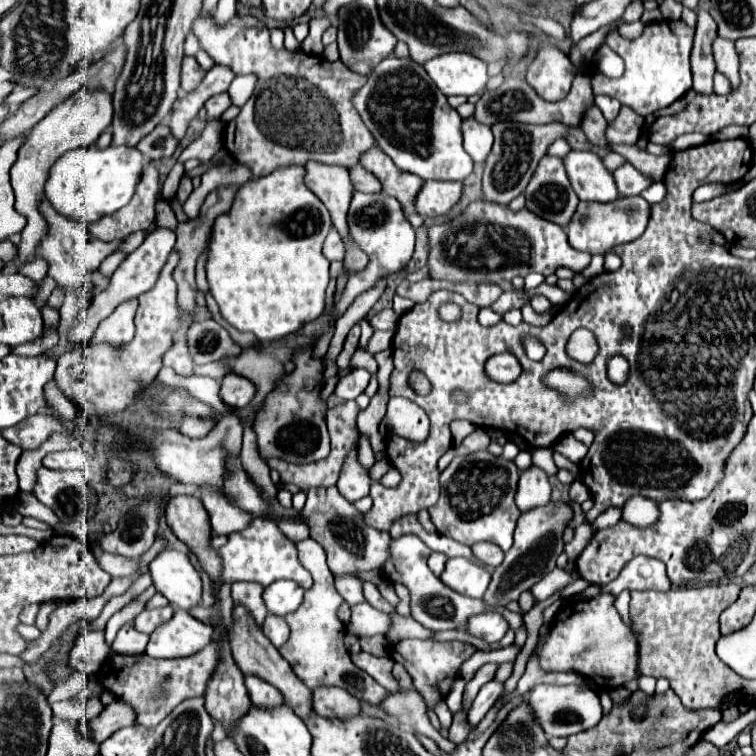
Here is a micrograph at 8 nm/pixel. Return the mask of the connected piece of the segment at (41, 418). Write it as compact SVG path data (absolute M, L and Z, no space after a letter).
M38 413L36 417L28 417L28 421L20 421L20 425L6 429L2 435L20 449L36 449L38 445L48 441L52 433L68 433L68 431L70 431L68 427L60 425L50 415Z

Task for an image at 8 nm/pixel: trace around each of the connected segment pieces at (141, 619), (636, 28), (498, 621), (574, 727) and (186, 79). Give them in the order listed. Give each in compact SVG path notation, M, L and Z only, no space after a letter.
M170 605L160 607L160 609L146 609L146 611L142 611L142 613L136 617L134 627L136 627L138 631L142 631L142 633L152 633L160 623L168 621L172 615L174 615L174 609L172 609Z
M636 21L636 23L632 23L632 25L622 25L622 27L618 29L618 33L620 33L624 39L636 39L636 37L640 37L642 29L644 29L644 23L642 23L642 21Z
M494 611L470 617L468 625L466 625L468 633L472 633L474 637L480 637L480 639L484 639L488 643L500 641L506 635L508 629L510 629L510 625L502 617L502 613L494 613Z
M536 685L526 699L534 707L538 721L542 723L548 739L552 737L570 737L584 729L594 727L602 719L602 705L598 693L588 685Z
M184 57L182 75L180 77L182 77L182 89L186 93L194 91L200 85L200 81L204 79L204 75L206 75L206 69L200 67L200 63L196 61L196 57Z

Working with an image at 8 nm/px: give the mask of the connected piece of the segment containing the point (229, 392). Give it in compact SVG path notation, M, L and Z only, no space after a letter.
M228 373L224 379L222 379L222 385L220 385L220 397L222 401L232 407L232 409L242 409L246 407L252 397L256 393L256 387L252 381L248 381L246 377L242 375L236 375L236 373Z

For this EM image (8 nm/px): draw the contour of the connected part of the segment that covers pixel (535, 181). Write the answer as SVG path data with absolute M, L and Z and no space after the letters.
M544 157L526 187L526 207L552 223L566 227L578 201L578 195L568 185L562 159Z

